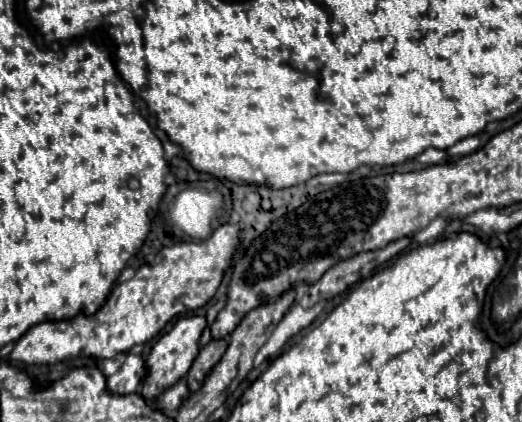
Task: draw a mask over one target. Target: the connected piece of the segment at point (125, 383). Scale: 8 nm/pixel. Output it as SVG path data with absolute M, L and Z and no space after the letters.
M126 354L120 370L116 374L108 376L106 388L112 394L132 394L140 388L140 380L144 374L146 374L144 358L136 356L136 354Z

